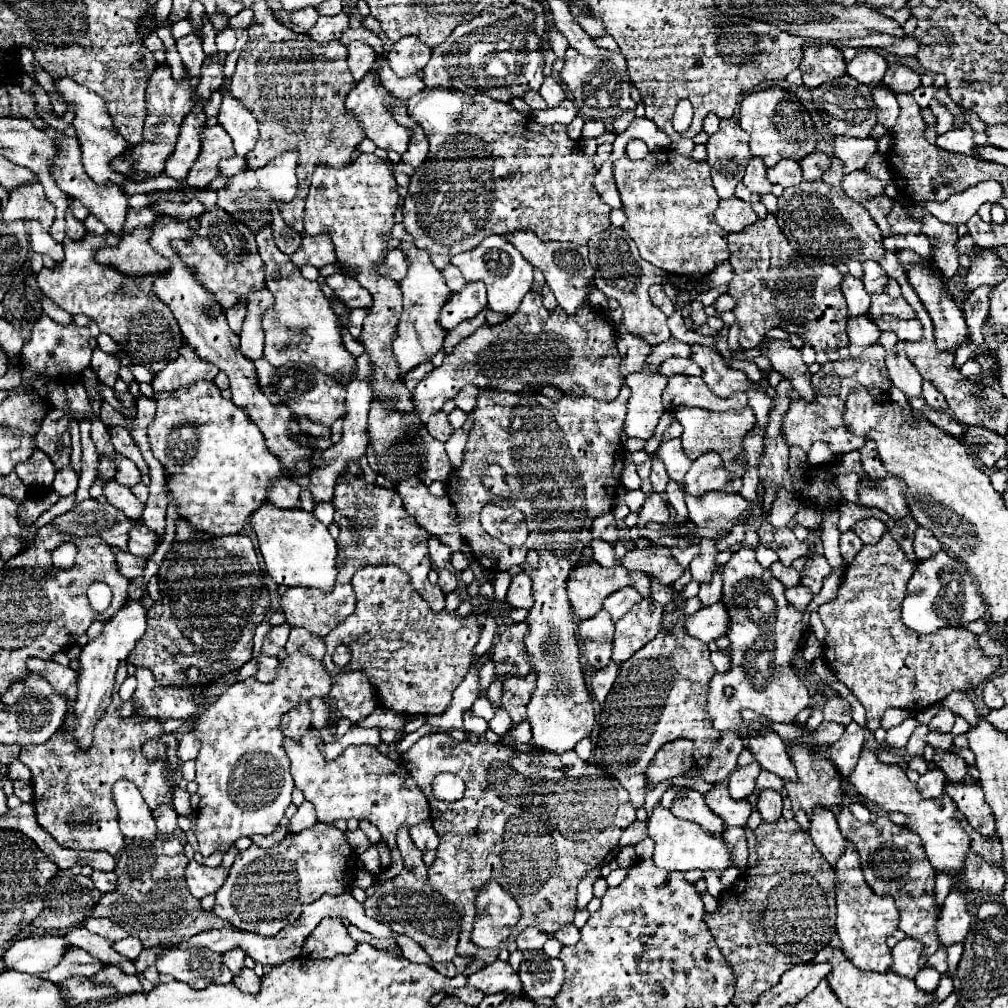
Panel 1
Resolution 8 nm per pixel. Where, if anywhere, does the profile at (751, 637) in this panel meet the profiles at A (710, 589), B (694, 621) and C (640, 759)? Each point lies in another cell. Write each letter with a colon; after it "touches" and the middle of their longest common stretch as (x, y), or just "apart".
A: touches (722, 584)
B: touches (728, 615)
C: touches (707, 705)

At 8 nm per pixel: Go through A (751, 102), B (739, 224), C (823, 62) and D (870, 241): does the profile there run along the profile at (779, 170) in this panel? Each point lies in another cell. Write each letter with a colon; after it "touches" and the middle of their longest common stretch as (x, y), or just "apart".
A: touches (784, 158)
B: apart
C: apart
D: touches (793, 186)

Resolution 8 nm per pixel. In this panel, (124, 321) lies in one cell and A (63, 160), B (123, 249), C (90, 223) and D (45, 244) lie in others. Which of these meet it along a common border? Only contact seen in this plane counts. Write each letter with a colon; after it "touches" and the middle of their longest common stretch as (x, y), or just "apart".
A: touches (115, 234)
B: touches (112, 266)
C: touches (98, 234)
D: touches (63, 254)

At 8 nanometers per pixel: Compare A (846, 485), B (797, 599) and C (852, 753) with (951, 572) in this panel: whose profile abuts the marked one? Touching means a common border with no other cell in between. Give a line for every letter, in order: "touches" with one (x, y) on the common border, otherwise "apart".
A: apart
B: apart
C: apart

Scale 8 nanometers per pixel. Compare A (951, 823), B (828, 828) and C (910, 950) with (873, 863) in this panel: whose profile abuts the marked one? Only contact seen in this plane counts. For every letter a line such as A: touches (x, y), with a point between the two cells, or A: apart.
A: touches (921, 845)
B: touches (838, 829)
C: touches (920, 942)

